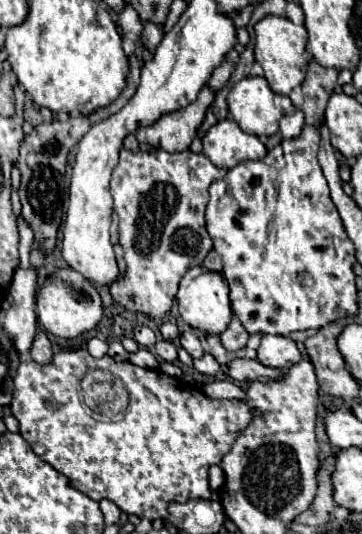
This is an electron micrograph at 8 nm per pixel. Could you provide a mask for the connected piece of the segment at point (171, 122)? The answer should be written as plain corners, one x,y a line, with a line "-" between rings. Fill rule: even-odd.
204,86
192,104
178,112
162,116
148,128
140,128
136,138
166,152
182,152
194,140
204,120
206,108
212,104
212,100
214,92
208,86

